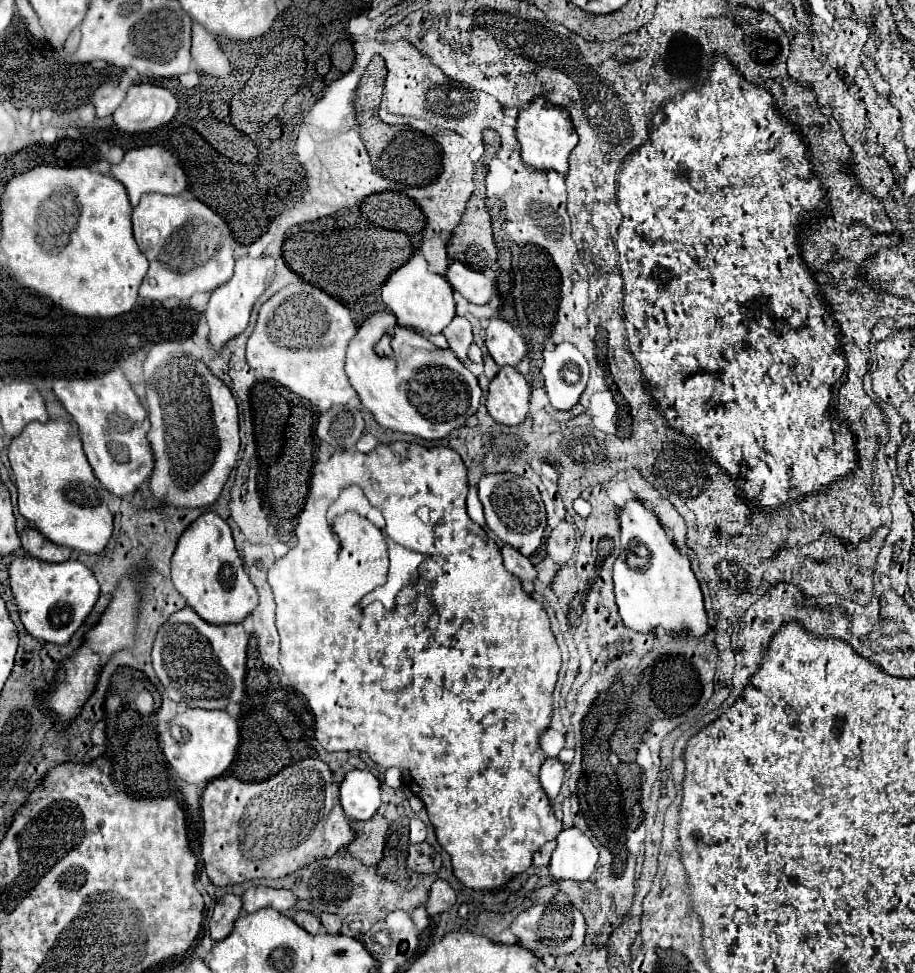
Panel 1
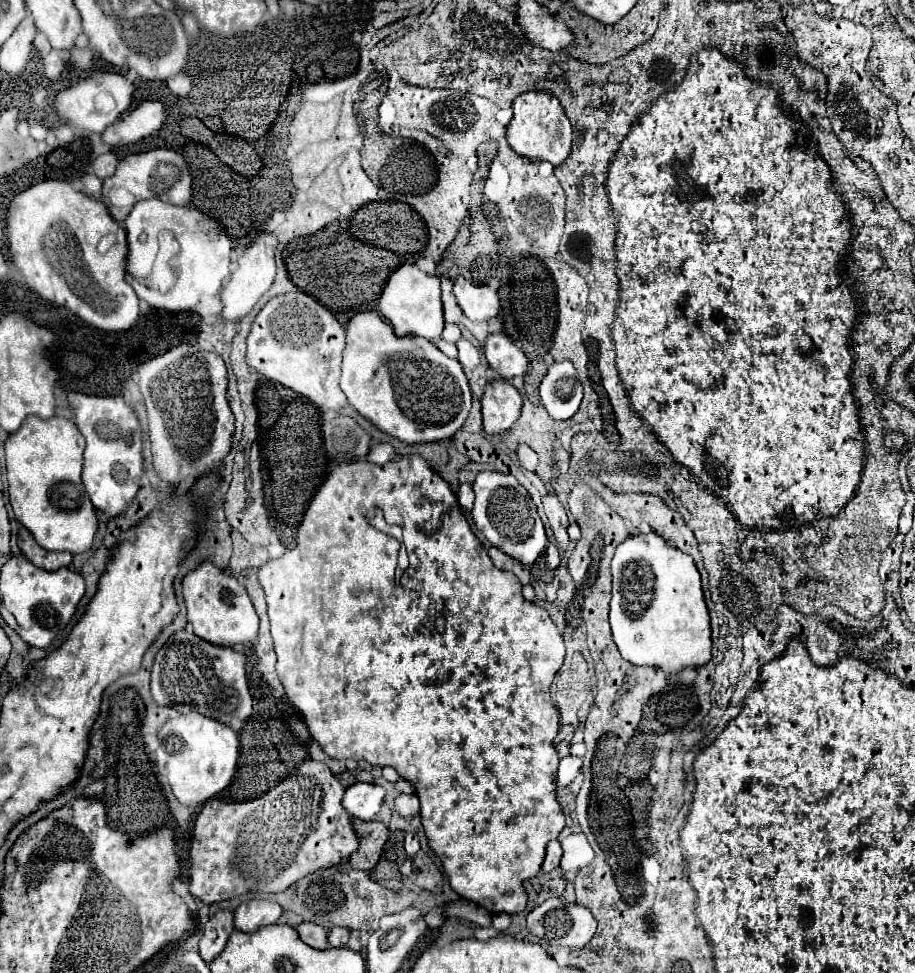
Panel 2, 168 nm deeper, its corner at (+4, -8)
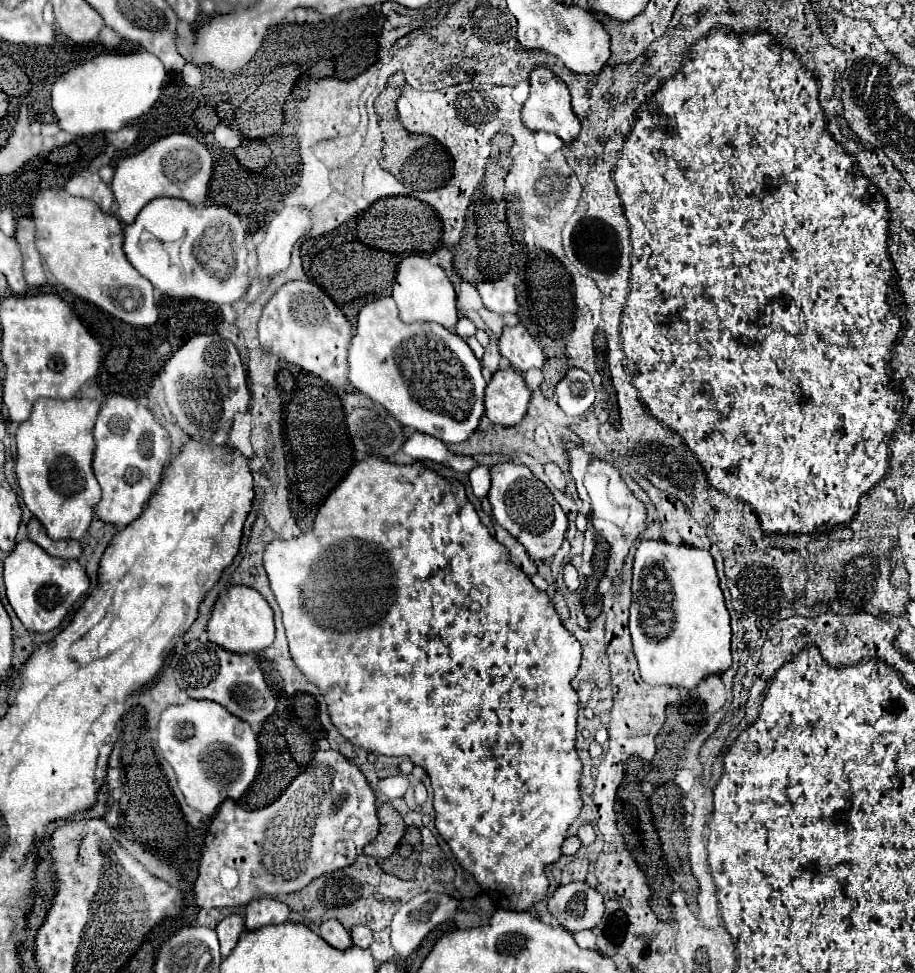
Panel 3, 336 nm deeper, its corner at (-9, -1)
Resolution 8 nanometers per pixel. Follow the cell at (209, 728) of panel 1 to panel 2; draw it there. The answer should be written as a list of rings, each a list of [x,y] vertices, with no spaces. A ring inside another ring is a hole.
[[[197,712],[179,714],[163,724],[163,728],[159,730],[159,740],[161,746],[153,754],[153,768],[157,774],[163,774],[169,780],[173,794],[181,804],[203,804],[229,786],[237,768],[241,746],[239,734],[229,726],[199,716]]]

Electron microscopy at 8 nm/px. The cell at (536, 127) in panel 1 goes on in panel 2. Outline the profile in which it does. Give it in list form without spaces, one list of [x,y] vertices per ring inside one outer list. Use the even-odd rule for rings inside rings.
[[[525,92],[513,100],[513,120],[507,128],[507,142],[523,158],[535,162],[547,160],[553,166],[559,166],[571,152],[571,122],[559,100],[549,92]]]

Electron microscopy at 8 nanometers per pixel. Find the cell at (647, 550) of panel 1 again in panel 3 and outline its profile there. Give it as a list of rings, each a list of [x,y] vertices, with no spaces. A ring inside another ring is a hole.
[[[640,541],[634,557],[630,633],[634,641],[634,655],[638,661],[640,677],[648,685],[684,687],[690,691],[696,689],[698,683],[704,681],[708,675],[724,673],[732,665],[732,629],[712,555],[704,549],[692,549],[688,545],[674,547],[666,541]]]

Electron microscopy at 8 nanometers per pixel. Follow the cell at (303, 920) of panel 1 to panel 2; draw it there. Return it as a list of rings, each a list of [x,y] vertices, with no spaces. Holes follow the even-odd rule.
[[[301,922],[297,926],[297,932],[301,936],[301,940],[305,944],[309,944],[311,948],[317,948],[317,950],[325,950],[329,946],[327,942],[327,930],[317,926],[317,924],[311,924],[311,922]]]

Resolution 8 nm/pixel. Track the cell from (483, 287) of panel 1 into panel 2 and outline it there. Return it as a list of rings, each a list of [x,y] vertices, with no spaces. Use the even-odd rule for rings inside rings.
[[[461,276],[453,284],[453,296],[469,320],[489,320],[499,312],[497,290],[489,286],[475,286]]]

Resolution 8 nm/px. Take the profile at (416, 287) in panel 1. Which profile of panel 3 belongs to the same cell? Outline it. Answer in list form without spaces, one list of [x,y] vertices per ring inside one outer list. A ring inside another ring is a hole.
[[[410,255],[406,257],[396,271],[396,281],[394,281],[394,291],[392,297],[400,309],[400,317],[406,323],[416,323],[416,321],[434,321],[444,325],[446,329],[454,331],[454,325],[458,321],[456,313],[456,293],[454,287],[446,275],[446,271],[440,265],[432,265],[426,257],[420,255]]]

